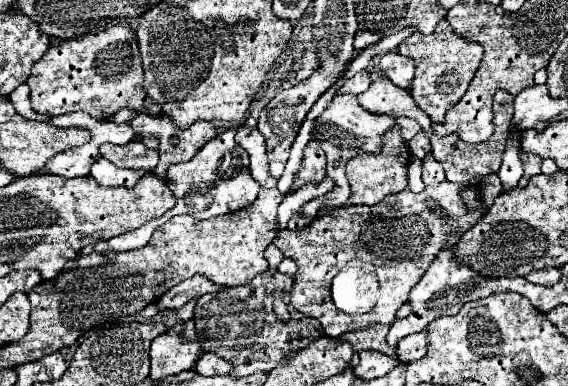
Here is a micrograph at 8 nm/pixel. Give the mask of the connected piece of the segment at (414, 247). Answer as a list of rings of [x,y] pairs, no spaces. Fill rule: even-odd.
[[[497,174],[483,176],[481,186],[483,210],[479,208],[475,212],[467,212],[459,196],[459,184],[445,180],[439,186],[427,186],[421,194],[413,194],[411,190],[391,194],[377,206],[345,206],[333,210],[331,214],[317,218],[311,226],[299,232],[279,230],[273,244],[297,264],[295,284],[291,292],[291,306],[305,316],[317,318],[325,328],[325,334],[331,338],[337,338],[345,332],[369,328],[373,324],[391,326],[395,322],[397,308],[407,302],[407,294],[427,272],[427,266],[431,266],[439,250],[453,246],[461,238],[461,234],[467,228],[471,228],[479,216],[487,212],[487,208],[501,192],[503,186]],[[429,198],[439,202],[441,210],[449,216],[447,222],[437,218],[427,208],[425,202]],[[351,260],[379,264],[379,300],[375,308],[367,314],[345,314],[339,308],[335,308],[331,300],[331,280]]]

